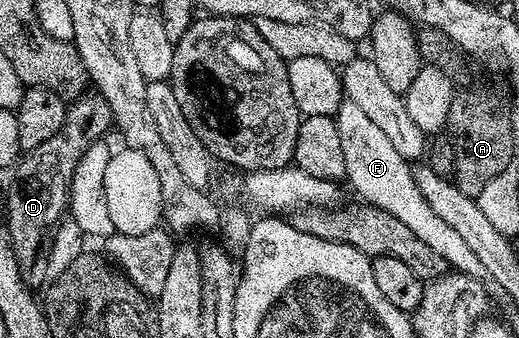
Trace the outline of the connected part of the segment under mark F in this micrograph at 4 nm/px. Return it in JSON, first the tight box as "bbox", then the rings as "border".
{"bbox":[334,98,485,277],"border":[[[347,98],[341,99],[334,119],[342,138],[342,154],[346,158],[346,180],[352,183],[353,190],[360,195],[357,197],[392,214],[409,230],[414,230],[414,234],[418,234],[418,238],[422,238],[430,250],[442,254],[449,269],[465,272],[467,276],[483,277],[485,271],[477,255],[466,246],[465,239],[430,208],[415,184],[413,165],[404,160],[398,150],[394,150],[394,145],[386,138],[384,131],[378,130],[377,124]]]}

